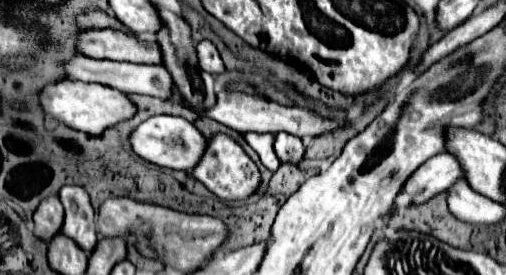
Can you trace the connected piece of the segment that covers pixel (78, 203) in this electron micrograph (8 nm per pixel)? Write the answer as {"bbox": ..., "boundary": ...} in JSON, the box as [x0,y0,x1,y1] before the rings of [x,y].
{"bbox":[59,184,97,252],"boundary":[[[69,184],[61,188],[59,196],[65,208],[65,222],[61,228],[63,234],[75,240],[85,252],[91,252],[95,248],[97,236],[95,236],[95,218],[93,218],[95,212],[89,202],[89,194],[77,184]]]}

